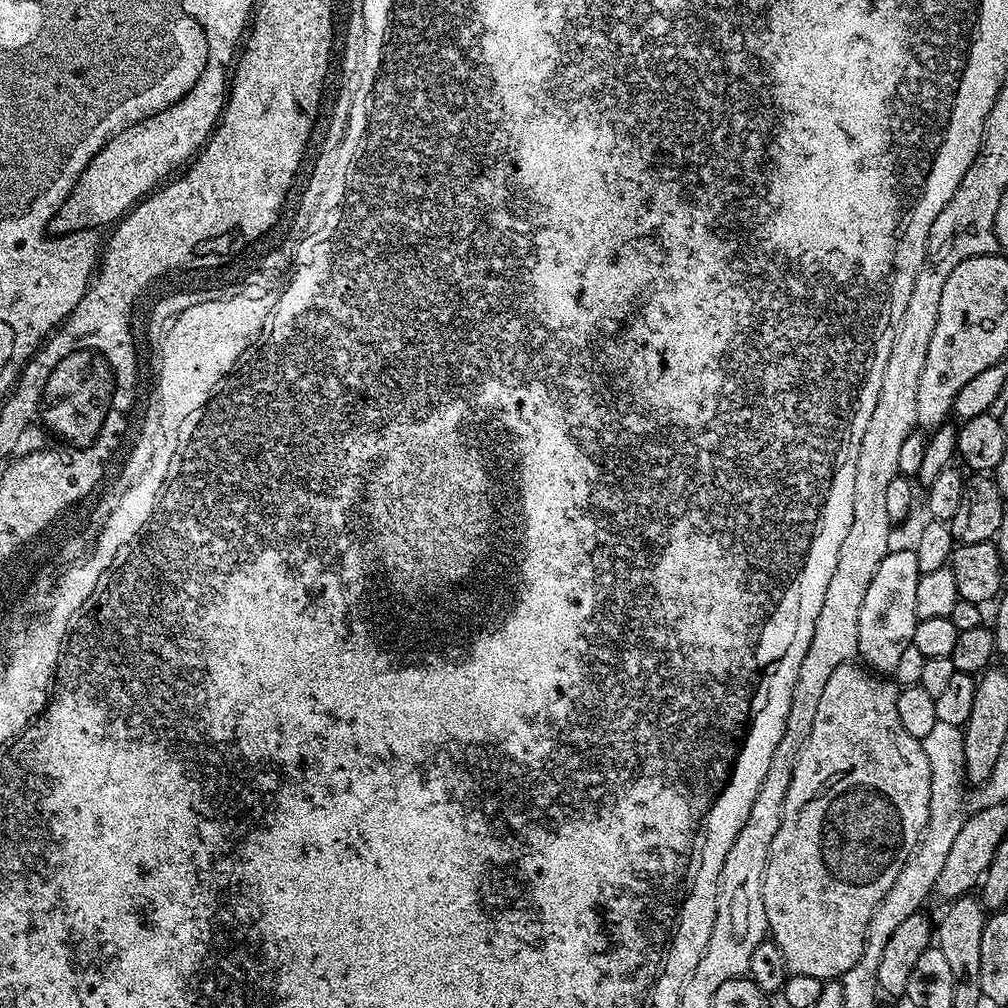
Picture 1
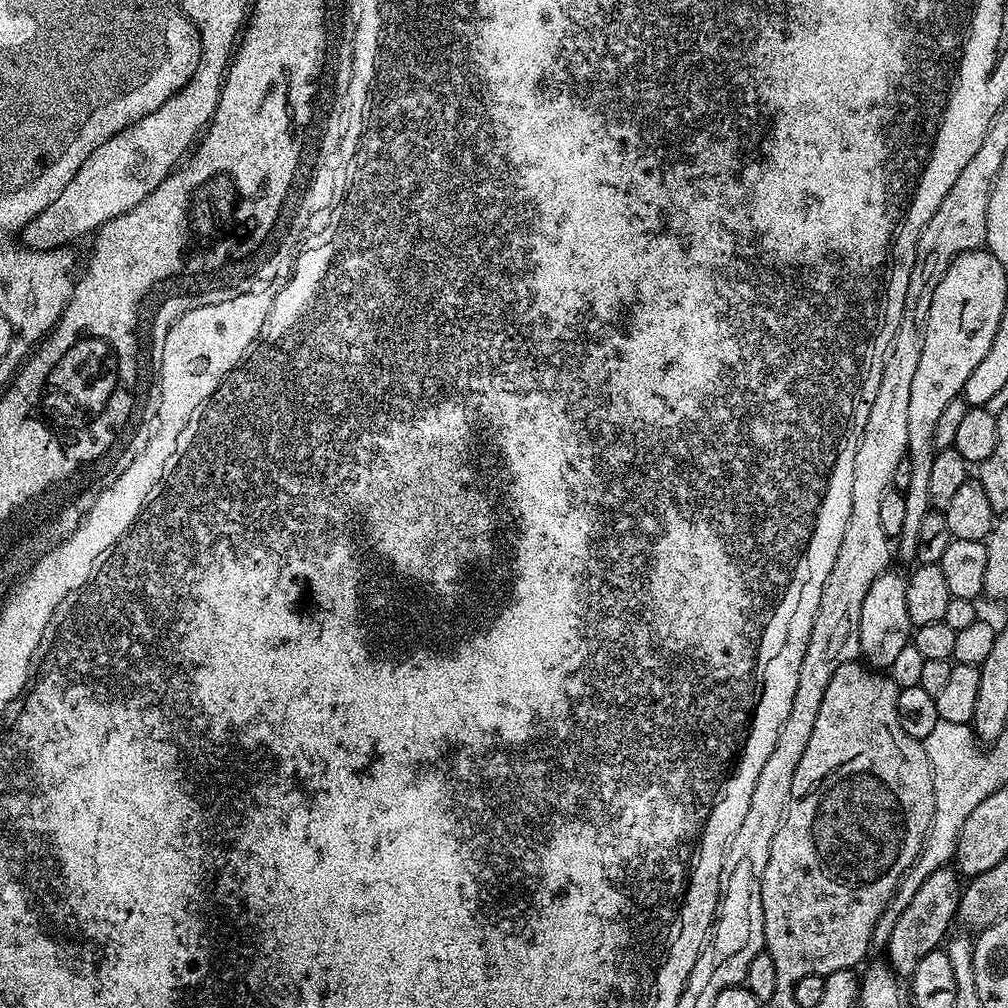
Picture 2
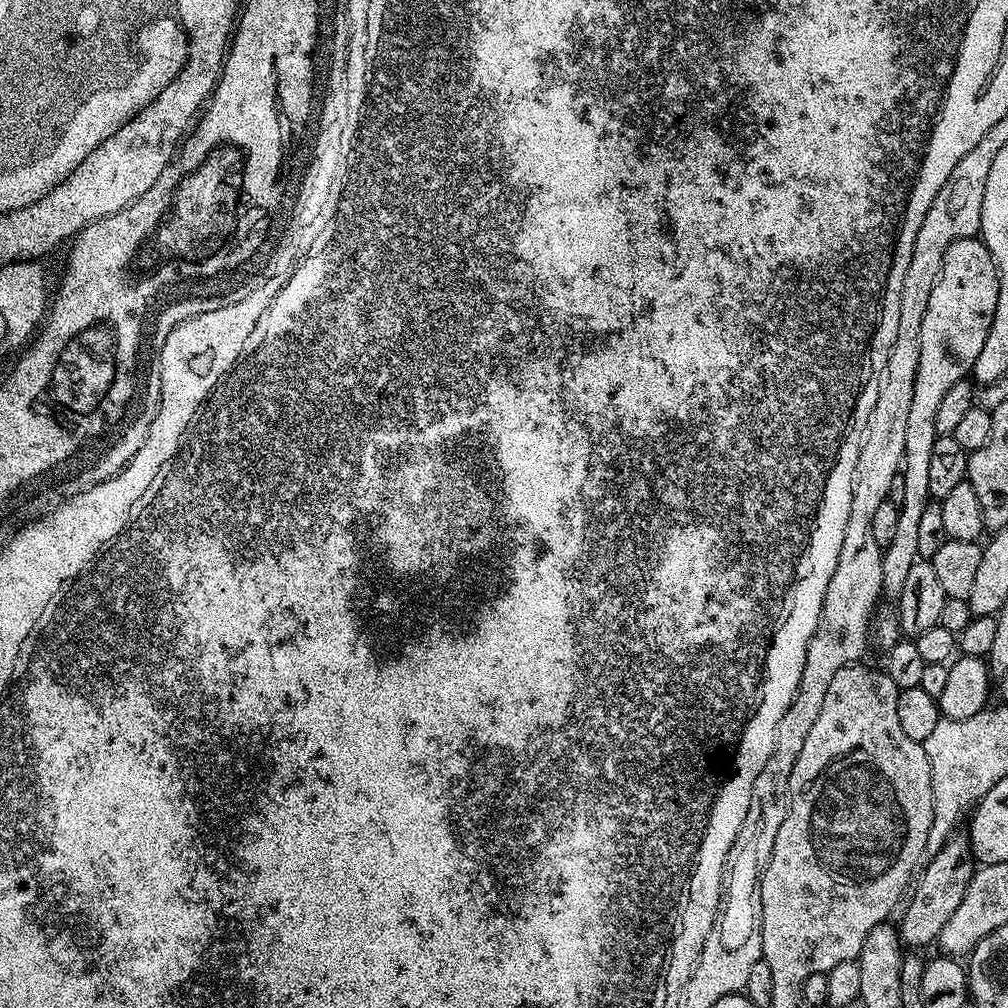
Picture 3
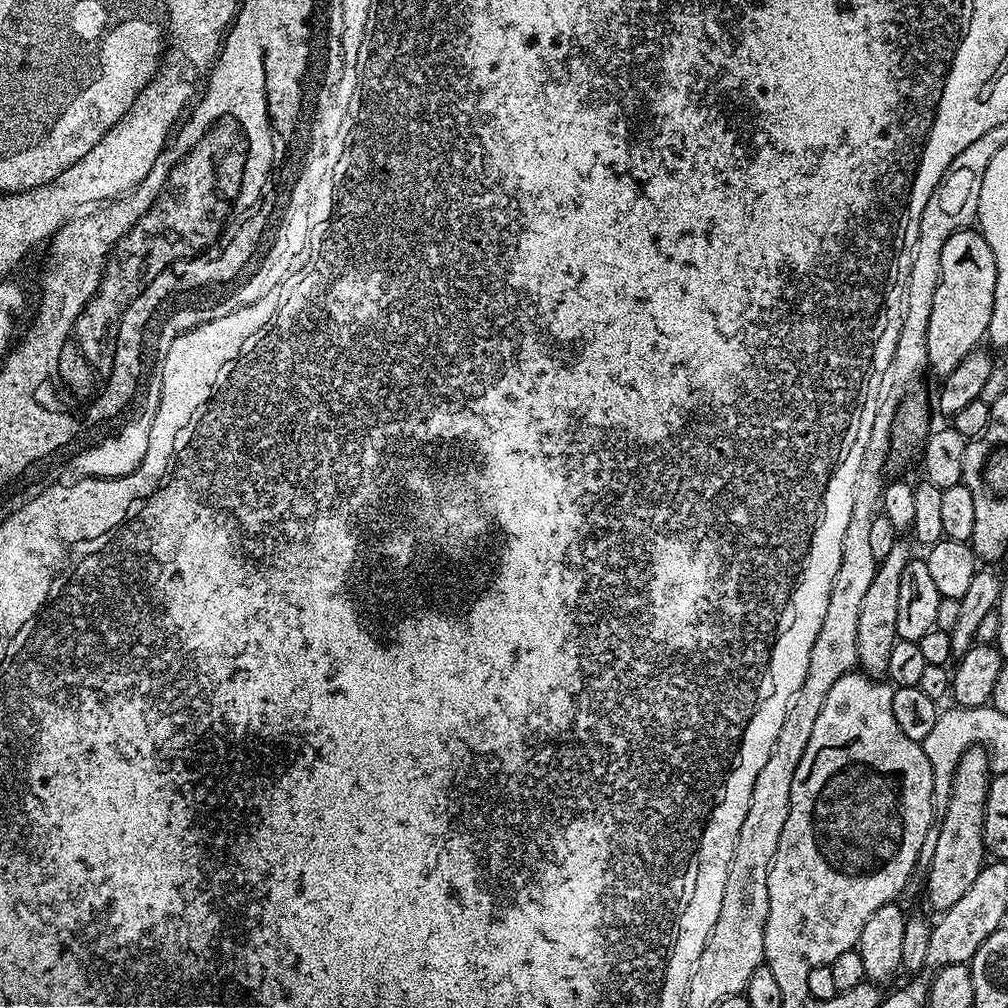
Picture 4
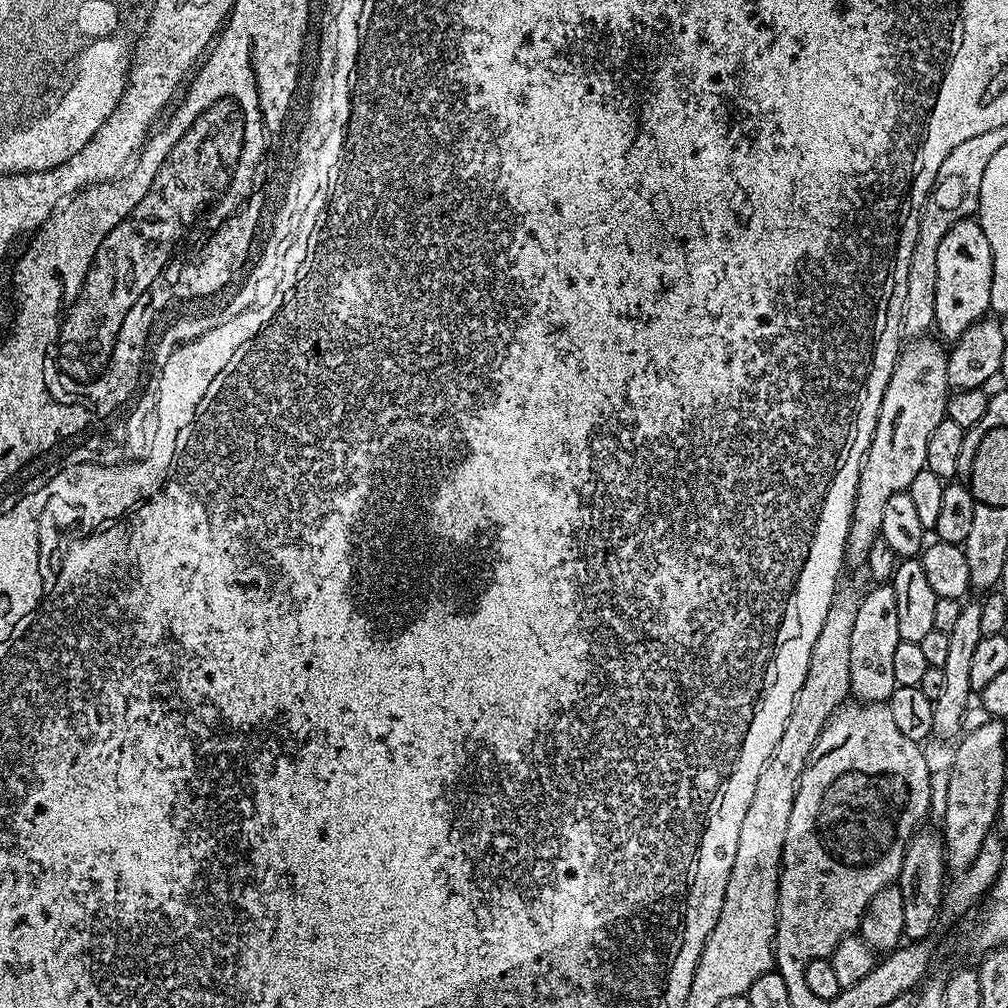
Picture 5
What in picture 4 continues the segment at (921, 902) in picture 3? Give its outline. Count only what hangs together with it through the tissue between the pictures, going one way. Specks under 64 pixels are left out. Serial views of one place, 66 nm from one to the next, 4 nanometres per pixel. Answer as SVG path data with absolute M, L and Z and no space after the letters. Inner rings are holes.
M983 746L968 748L952 775L950 802L930 844L932 861L928 864L928 904L933 908L933 913L939 914L954 906L954 902L958 902L958 898L970 890L974 878L978 878L984 869L984 804L988 801L988 787L992 784L992 778L988 749Z

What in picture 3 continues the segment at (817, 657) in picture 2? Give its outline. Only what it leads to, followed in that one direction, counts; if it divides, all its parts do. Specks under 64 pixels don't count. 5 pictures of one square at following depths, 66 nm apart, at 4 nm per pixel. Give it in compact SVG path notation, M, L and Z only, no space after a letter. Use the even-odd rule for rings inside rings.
M850 502L850 518L846 518L846 534L842 534L842 550L838 554L838 566L834 566L834 574L830 574L830 586L826 586L826 598L822 602L822 614L818 618L818 626L808 643L806 662L803 666L799 689L792 704L783 715L782 722L776 727L776 736L804 736L810 734L819 711L822 710L823 699L826 698L827 687L831 679L842 666L857 663L860 656L870 646L870 625L877 611L876 599L881 599L882 564L884 549L880 548L877 539L871 533L874 514L878 506L856 506Z

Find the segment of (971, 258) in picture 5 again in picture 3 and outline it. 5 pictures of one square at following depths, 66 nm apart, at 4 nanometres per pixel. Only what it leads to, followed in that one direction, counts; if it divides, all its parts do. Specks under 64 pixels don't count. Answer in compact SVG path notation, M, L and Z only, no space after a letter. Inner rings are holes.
M971 236L954 242L946 250L940 277L938 282L934 282L934 290L930 290L930 302L926 302L926 315L922 317L918 374L914 378L914 398L910 398L910 414L906 418L906 453L926 454L934 450L937 437L935 419L937 411L941 409L942 398L956 382L971 373L978 354L982 354L986 334L990 334L990 326L994 322L994 306L998 306L996 259L992 257L984 241L977 237Z

